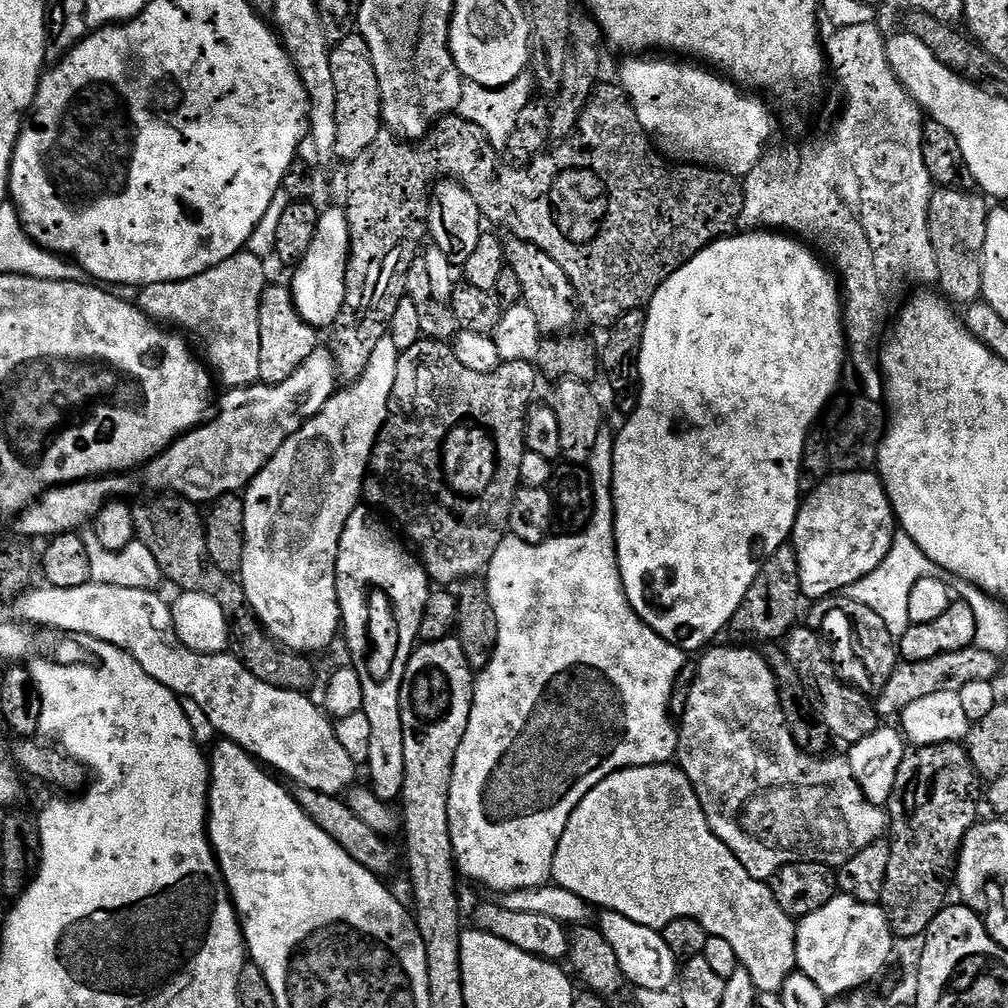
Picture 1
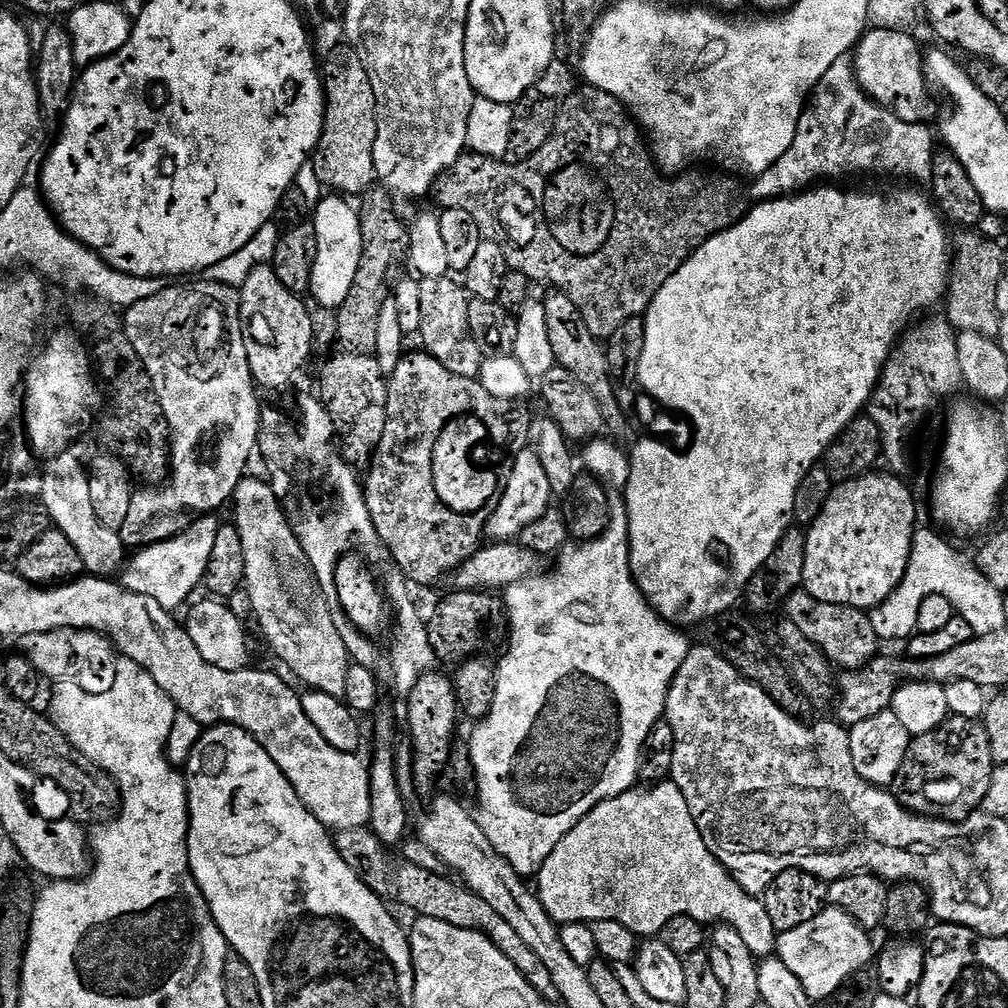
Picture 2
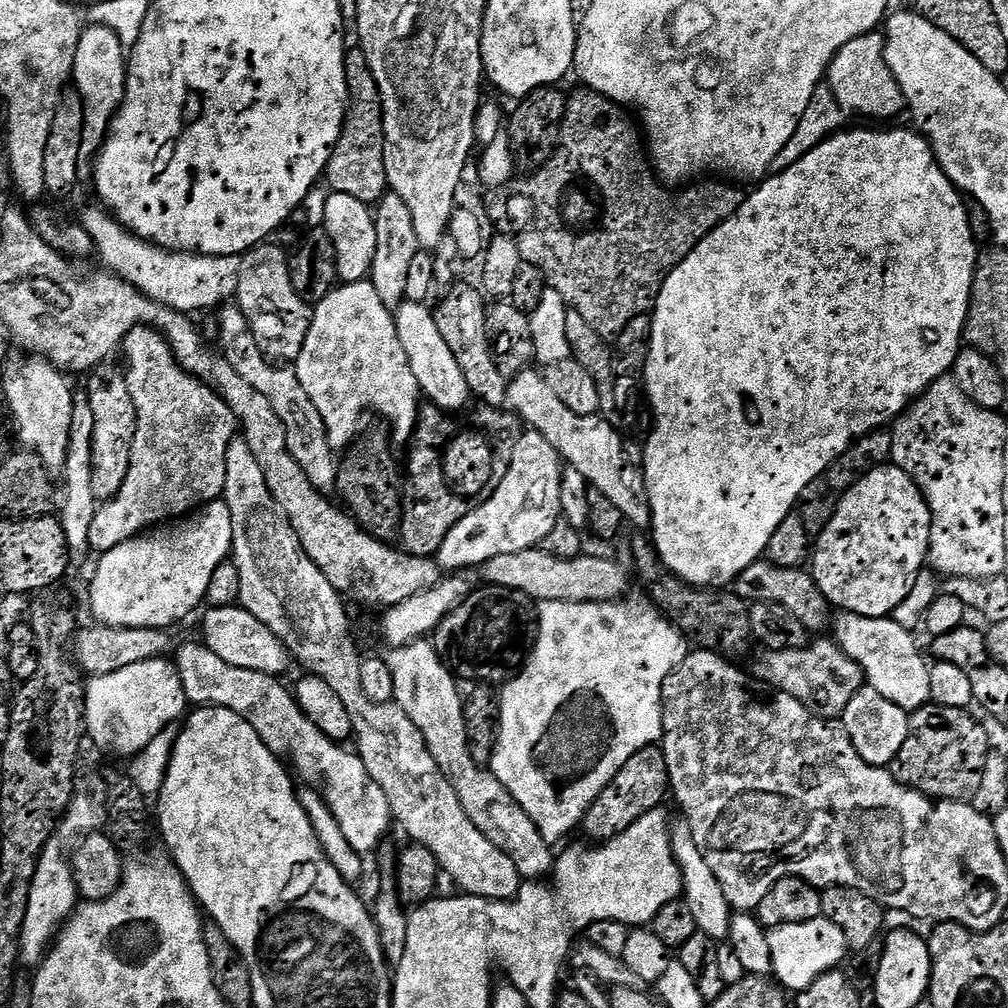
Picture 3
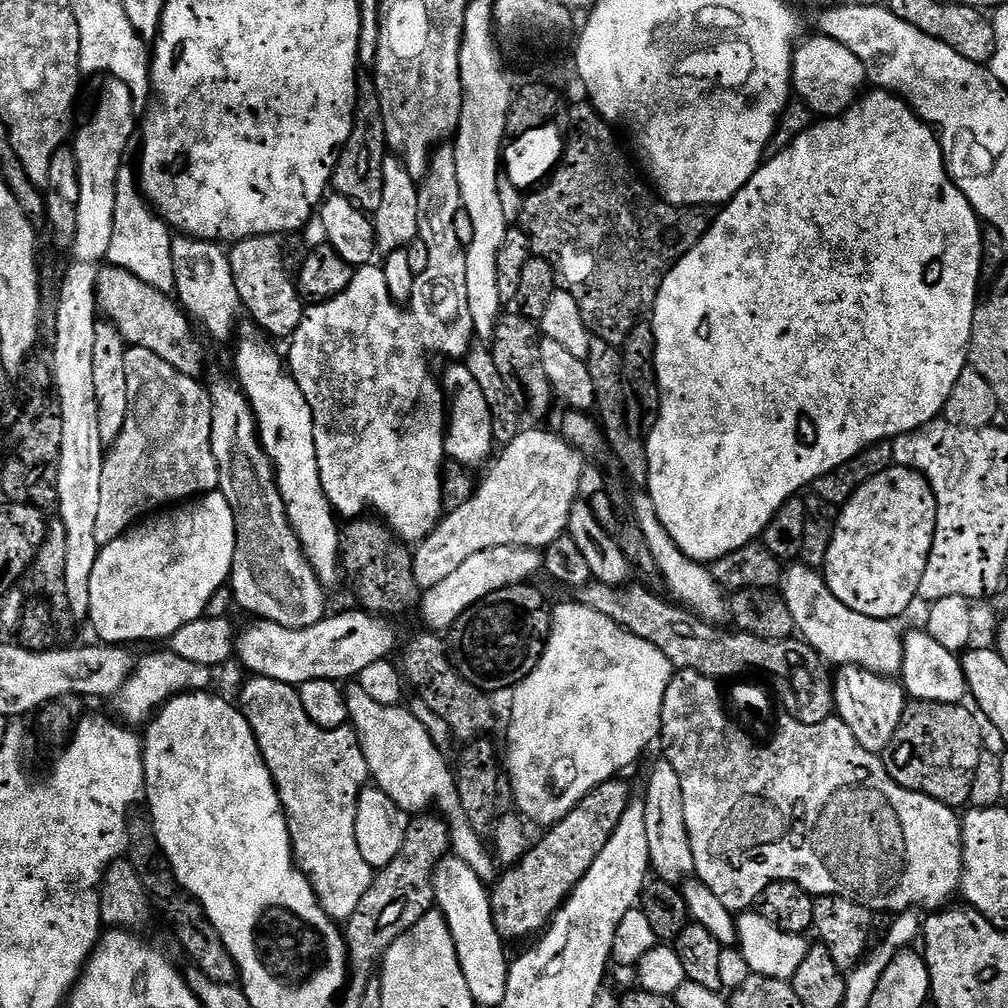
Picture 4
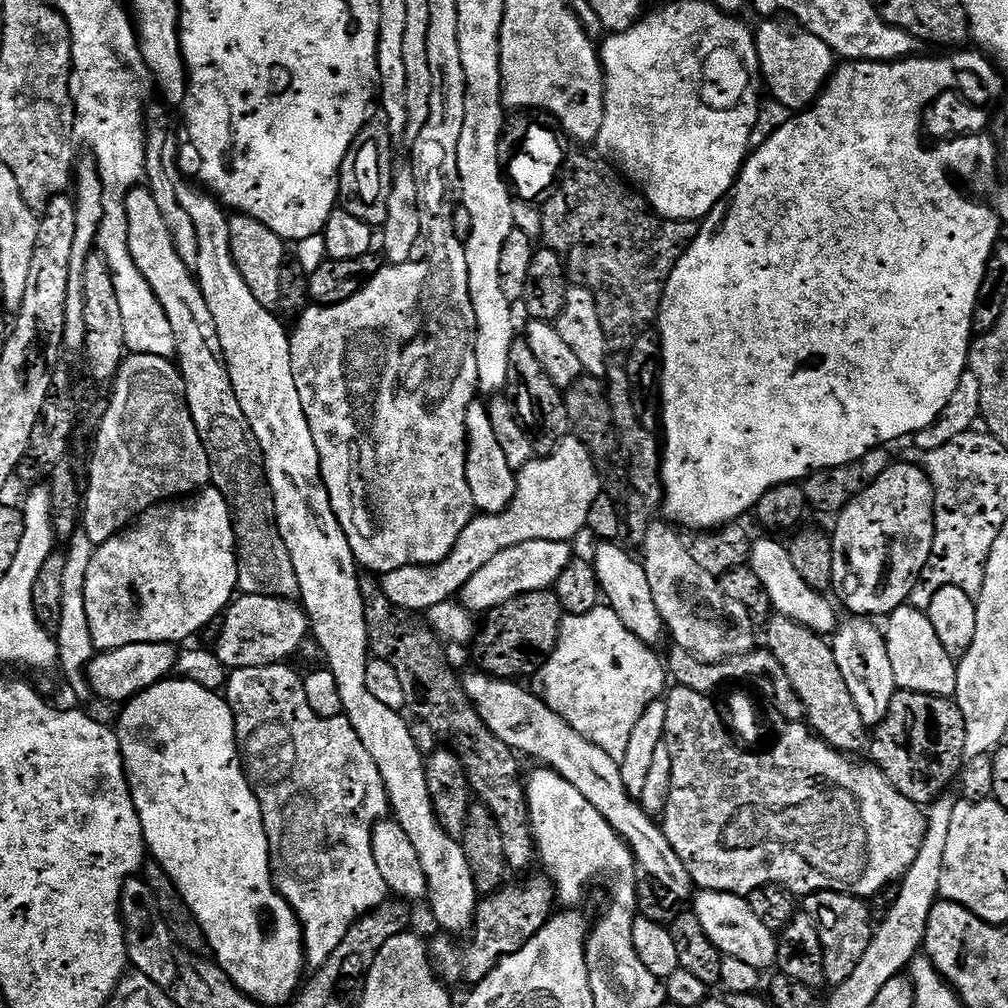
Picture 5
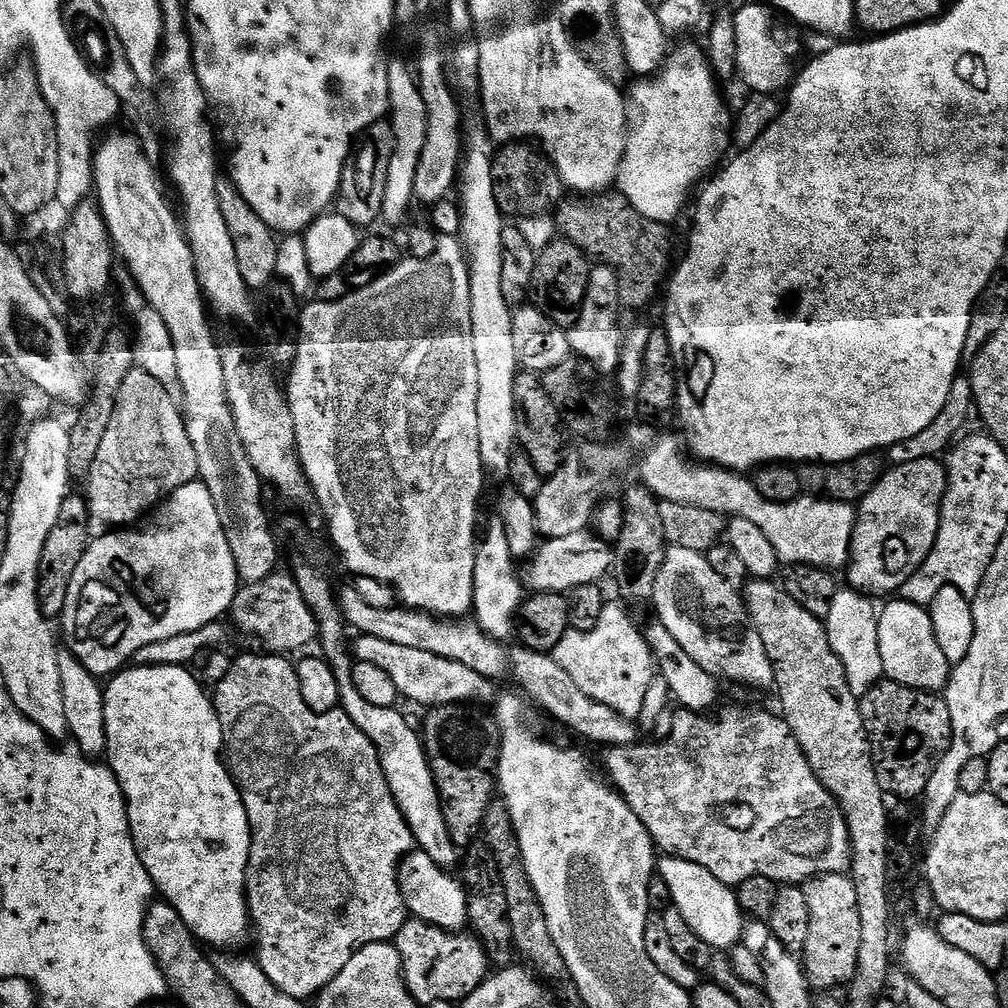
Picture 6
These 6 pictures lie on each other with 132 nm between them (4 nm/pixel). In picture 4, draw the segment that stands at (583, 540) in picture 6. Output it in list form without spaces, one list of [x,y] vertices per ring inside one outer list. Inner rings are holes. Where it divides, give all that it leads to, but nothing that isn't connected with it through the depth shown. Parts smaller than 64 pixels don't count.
[[[494,546],[490,550],[482,550],[482,554],[473,554],[466,558],[446,582],[438,582],[438,586],[427,589],[419,597],[418,613],[424,619],[423,627],[436,634],[444,634],[451,629],[467,608],[473,608],[478,601],[494,594],[511,584],[527,584],[532,575],[542,568],[542,556],[537,549],[519,548],[518,546]]]

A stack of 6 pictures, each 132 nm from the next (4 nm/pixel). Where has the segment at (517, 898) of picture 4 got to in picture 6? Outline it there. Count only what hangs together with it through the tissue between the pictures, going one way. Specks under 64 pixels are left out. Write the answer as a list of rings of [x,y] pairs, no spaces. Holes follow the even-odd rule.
[[[409,918],[404,921],[402,930],[398,930],[394,943],[402,958],[406,986],[422,1006],[452,1004],[455,1000],[456,1003],[463,1002],[490,975],[484,943],[467,931],[447,932],[444,928]]]

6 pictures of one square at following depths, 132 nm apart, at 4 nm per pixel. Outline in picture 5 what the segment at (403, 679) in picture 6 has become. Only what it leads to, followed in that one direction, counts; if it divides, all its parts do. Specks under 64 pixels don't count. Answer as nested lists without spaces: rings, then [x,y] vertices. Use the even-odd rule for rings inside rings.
[[[472,670],[468,677],[465,675],[462,683],[470,702],[490,731],[521,757],[533,756],[540,760],[536,762],[566,778],[566,782],[570,782],[570,786],[574,786],[574,790],[578,790],[578,794],[582,794],[582,798],[586,798],[606,818],[611,828],[628,842],[639,869],[649,879],[660,882],[681,902],[693,897],[696,887],[690,872],[675,853],[663,827],[646,815],[639,801],[626,790],[619,761],[611,758],[601,747],[594,746],[592,740],[578,734],[574,725],[550,711],[537,693],[535,696],[523,688],[523,683],[499,680],[497,676],[479,670]]]

